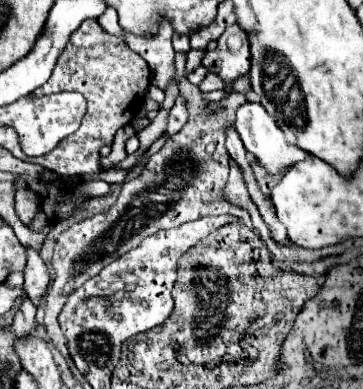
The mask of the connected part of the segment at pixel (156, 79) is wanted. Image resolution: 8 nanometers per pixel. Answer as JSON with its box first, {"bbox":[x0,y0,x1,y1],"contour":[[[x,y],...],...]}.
{"bbox":[124,16,174,92],"contour":[[[162,16],[158,20],[156,34],[152,36],[126,36],[124,42],[138,52],[152,72],[151,84],[163,92],[174,76],[174,48],[172,48],[172,24]]]}

